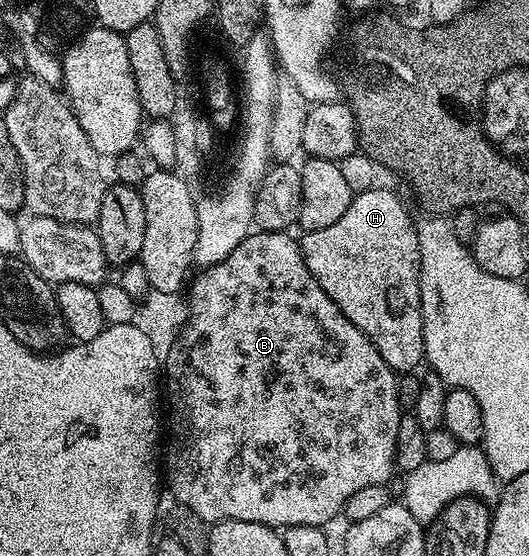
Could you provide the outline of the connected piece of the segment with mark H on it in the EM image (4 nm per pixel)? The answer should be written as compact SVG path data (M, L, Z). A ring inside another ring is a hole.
M379 186L353 193L348 210L332 222L332 226L312 228L301 233L300 247L304 266L320 282L320 290L340 306L353 324L380 350L380 358L388 362L395 374L410 372L426 355L422 295L420 294L420 242L415 217L410 217L406 204L390 188Z

